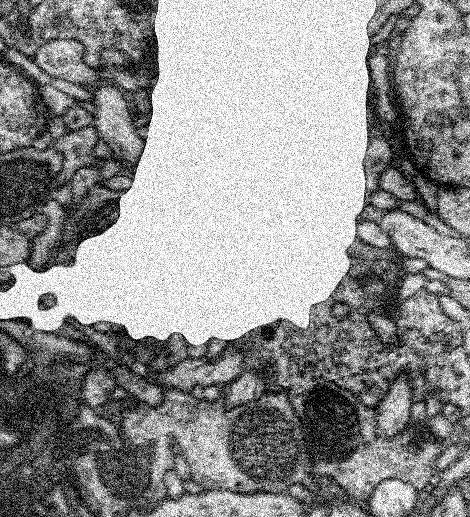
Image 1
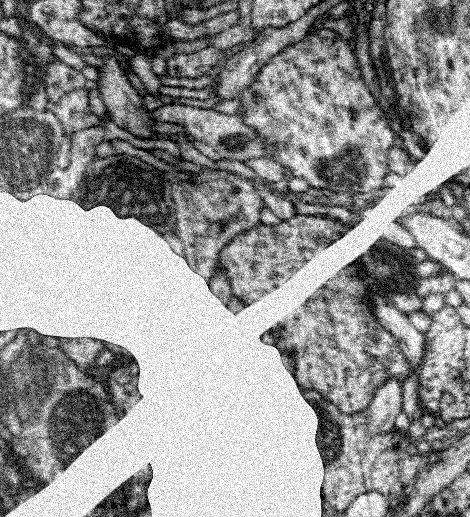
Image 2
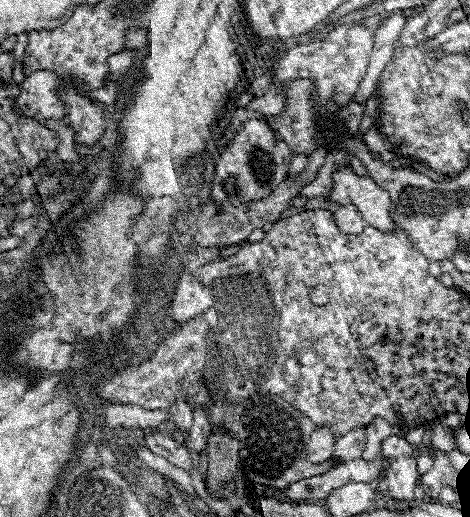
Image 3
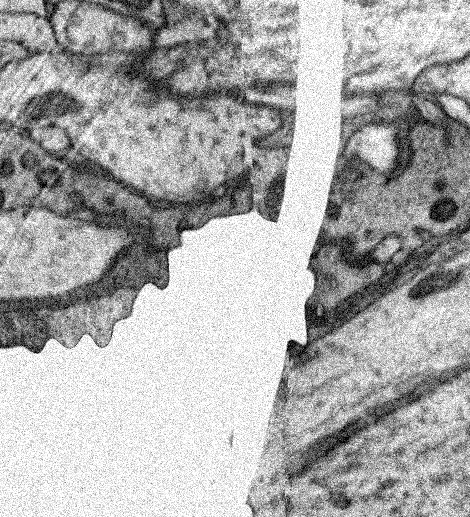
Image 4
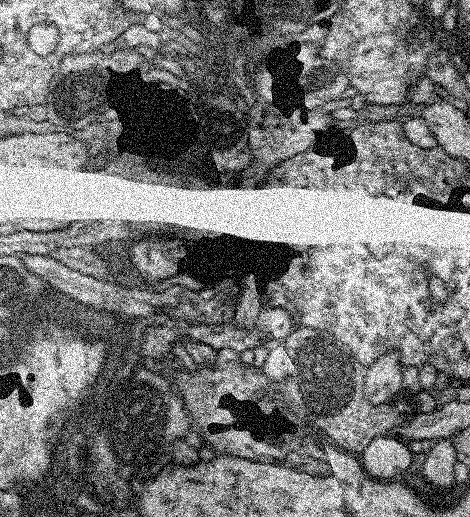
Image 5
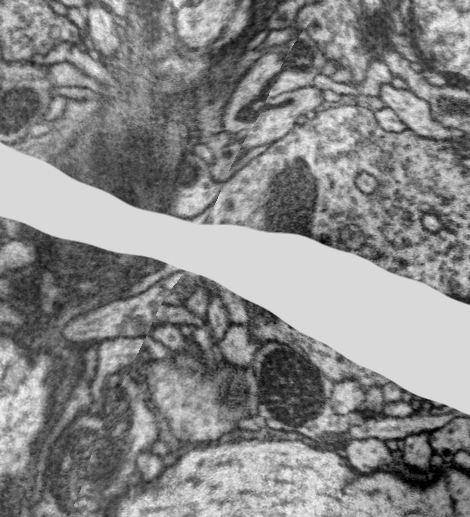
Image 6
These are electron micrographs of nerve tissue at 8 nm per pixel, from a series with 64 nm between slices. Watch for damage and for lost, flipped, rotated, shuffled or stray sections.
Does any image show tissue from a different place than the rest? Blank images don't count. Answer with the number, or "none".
4

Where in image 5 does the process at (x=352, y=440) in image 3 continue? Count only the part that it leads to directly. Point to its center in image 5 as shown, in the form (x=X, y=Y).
(x=411, y=377)

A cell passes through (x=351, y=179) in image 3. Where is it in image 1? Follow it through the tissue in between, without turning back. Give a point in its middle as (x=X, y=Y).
(x=411, y=236)

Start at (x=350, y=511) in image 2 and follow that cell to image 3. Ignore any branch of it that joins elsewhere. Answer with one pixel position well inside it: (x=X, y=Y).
(x=355, y=497)

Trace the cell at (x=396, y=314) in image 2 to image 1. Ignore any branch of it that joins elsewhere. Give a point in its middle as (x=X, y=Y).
(x=388, y=331)

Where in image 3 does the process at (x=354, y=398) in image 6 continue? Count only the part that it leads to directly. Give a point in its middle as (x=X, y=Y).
(x=320, y=448)

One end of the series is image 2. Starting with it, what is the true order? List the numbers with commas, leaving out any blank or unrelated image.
2, 1, 5, 6, 3

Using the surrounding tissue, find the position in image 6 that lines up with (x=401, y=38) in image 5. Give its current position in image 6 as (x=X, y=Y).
(x=363, y=35)

